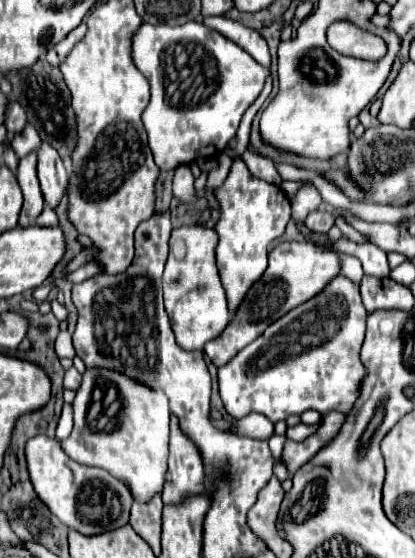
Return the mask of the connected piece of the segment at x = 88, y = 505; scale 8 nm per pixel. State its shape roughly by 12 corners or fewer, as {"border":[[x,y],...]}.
{"border":[[56,438],[26,442],[40,502],[68,528],[128,524],[132,496]]}

